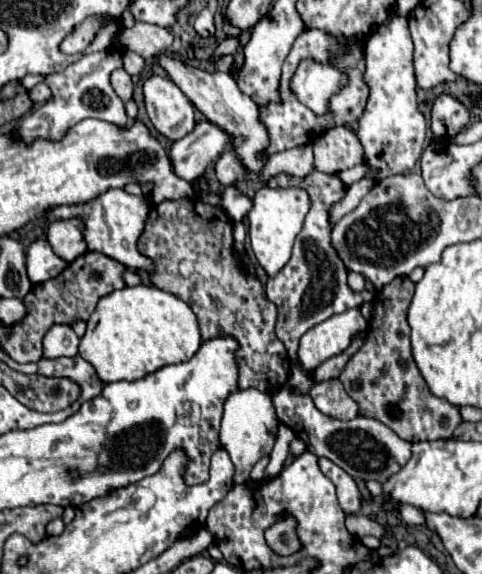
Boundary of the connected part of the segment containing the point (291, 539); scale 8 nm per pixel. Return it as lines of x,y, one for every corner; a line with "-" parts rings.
293,514
277,520
265,530
267,546
279,556
291,556
301,550
301,540
297,536
297,520

